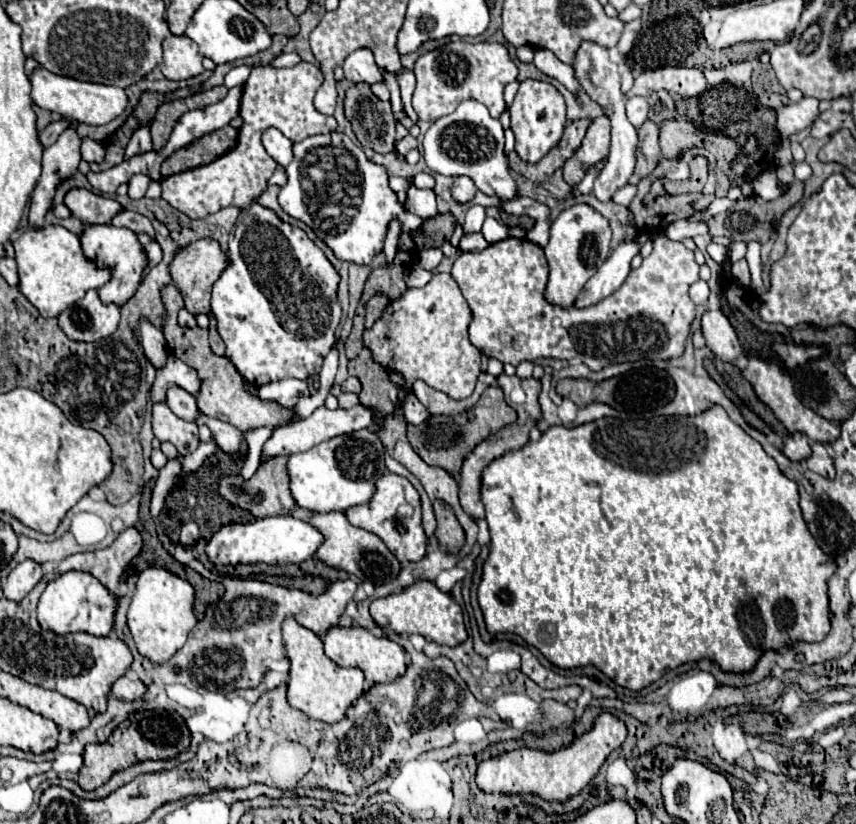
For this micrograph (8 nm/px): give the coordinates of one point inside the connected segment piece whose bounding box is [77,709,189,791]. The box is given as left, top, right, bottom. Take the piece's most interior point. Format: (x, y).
(143, 735)

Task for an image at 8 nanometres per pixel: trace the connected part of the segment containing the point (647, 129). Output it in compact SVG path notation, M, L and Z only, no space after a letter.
M645 121L637 129L637 133L639 133L639 143L637 143L637 153L635 153L637 163L635 163L633 175L629 177L631 185L635 185L641 177L649 175L655 169L657 161L661 159L661 151L657 143L657 133L659 133L657 125L653 121Z

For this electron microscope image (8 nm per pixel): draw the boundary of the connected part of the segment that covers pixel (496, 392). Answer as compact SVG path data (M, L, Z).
M489 387L489 389L485 389L485 393L481 395L479 403L473 409L469 409L469 411L457 415L457 417L451 417L453 427L447 427L447 417L445 415L431 417L427 421L427 425L423 425L423 427L407 425L407 439L425 463L443 467L449 473L459 473L461 461L473 451L473 445L481 443L485 437L499 431L503 425L513 423L515 419L517 419L517 413L513 413L513 407L509 407L505 403L501 389Z

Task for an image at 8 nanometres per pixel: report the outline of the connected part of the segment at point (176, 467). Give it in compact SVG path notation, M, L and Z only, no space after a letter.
M183 455L175 457L175 459L169 459L167 465L159 471L157 483L155 483L155 487L153 487L153 497L151 497L151 515L153 515L153 517L159 515L165 497L171 493L171 489L173 489L173 485L175 485L175 477L179 477L179 473L181 473L183 459L185 459Z

